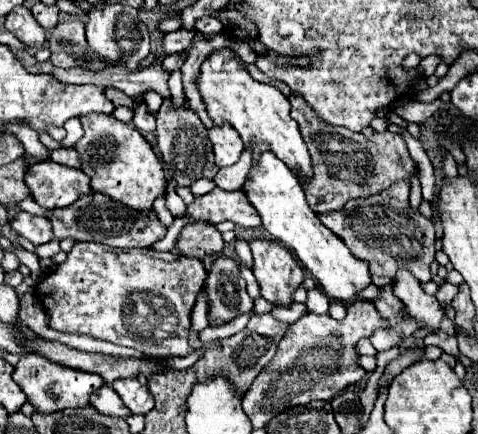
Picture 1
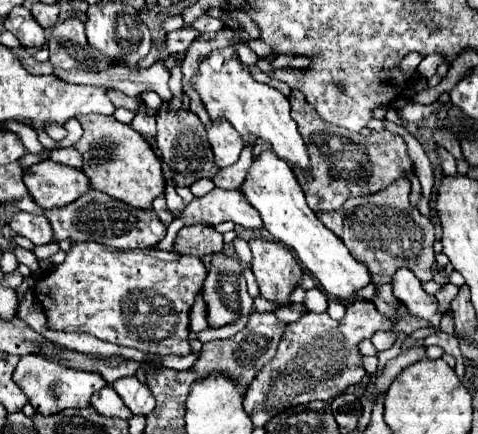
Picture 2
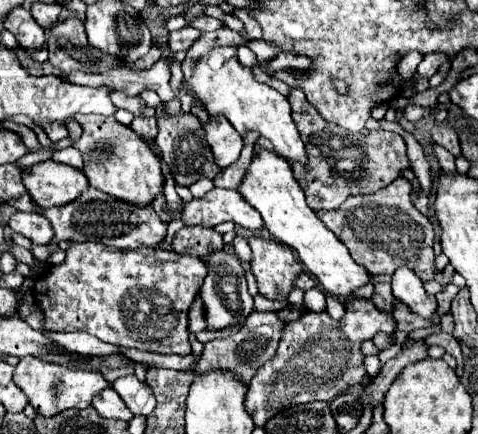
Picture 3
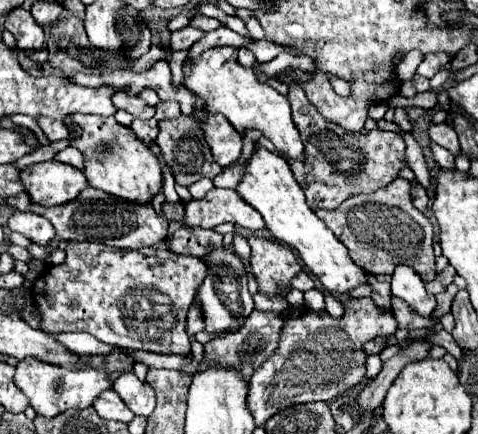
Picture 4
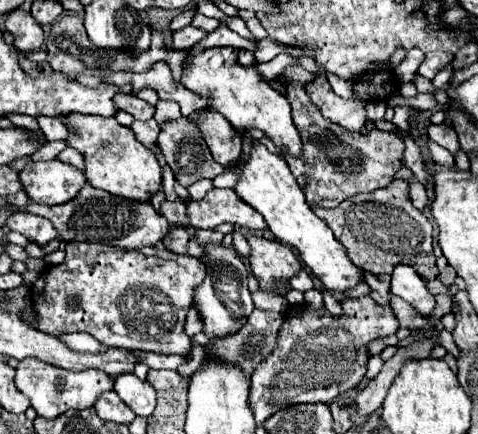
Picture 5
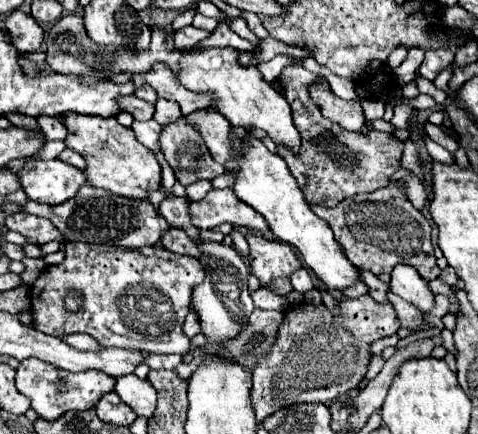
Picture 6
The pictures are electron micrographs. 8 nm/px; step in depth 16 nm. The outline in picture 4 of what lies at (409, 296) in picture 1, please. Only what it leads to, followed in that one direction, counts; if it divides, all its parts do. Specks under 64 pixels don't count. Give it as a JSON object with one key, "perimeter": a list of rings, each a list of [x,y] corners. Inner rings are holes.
{"perimeter":[[[398,266],[392,274],[392,294],[408,302],[420,316],[432,318],[436,298],[426,292],[422,278],[410,266]]]}

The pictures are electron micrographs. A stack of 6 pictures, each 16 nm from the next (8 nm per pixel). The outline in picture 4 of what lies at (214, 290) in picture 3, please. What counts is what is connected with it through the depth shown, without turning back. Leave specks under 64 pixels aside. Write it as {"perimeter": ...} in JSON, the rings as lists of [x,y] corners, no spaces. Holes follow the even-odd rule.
{"perimeter":[[[208,246],[208,254],[202,258],[202,262],[208,266],[208,276],[196,290],[196,302],[200,304],[200,312],[204,318],[204,332],[208,334],[226,334],[234,332],[240,326],[244,326],[246,318],[254,310],[254,300],[248,292],[248,280],[246,280],[246,266],[238,258],[236,252],[228,248],[216,248]]]}

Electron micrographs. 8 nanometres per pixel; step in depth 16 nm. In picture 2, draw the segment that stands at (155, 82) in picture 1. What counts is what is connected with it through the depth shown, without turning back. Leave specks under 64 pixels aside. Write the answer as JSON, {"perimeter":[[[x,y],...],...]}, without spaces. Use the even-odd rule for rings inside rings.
{"perimeter":[[[158,60],[154,66],[146,70],[130,70],[124,66],[114,66],[106,72],[60,72],[56,70],[56,76],[60,76],[64,82],[70,84],[88,84],[88,86],[106,86],[124,92],[126,96],[140,96],[144,90],[154,90],[164,102],[172,100],[172,90],[168,86],[170,70],[162,60]]]}

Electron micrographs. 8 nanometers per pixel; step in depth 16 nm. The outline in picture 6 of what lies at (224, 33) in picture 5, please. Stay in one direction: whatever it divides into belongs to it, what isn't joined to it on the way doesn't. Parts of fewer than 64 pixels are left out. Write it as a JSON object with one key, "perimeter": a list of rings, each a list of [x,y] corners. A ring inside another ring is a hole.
{"perimeter":[[[222,16],[218,20],[218,28],[212,32],[210,38],[206,38],[202,44],[212,44],[212,46],[232,46],[236,50],[246,50],[252,52],[252,44],[248,40],[236,36],[236,32],[228,26],[228,16]]]}

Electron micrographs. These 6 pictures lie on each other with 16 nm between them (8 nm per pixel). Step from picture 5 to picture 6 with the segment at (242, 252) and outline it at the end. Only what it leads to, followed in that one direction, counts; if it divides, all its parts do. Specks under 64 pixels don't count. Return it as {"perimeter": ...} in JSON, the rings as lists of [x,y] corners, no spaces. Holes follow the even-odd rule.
{"perimeter":[[[236,229],[230,233],[234,248],[242,255],[249,255],[249,245],[244,236]]]}

